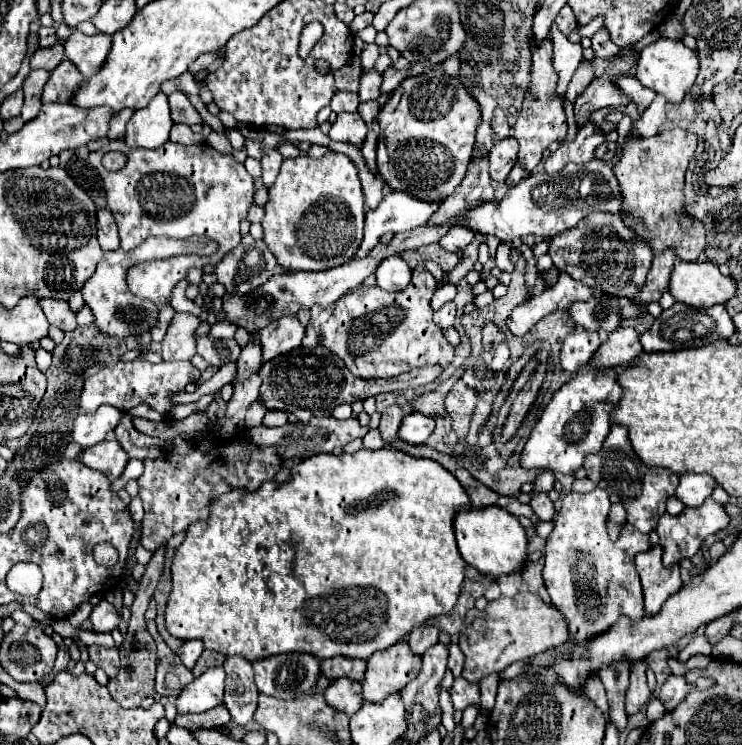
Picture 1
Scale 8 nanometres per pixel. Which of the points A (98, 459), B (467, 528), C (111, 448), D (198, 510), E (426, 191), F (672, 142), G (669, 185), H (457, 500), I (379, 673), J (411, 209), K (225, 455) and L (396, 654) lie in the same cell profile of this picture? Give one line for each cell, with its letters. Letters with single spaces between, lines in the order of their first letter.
A C
B
D K
E
F G
H
I L
J

